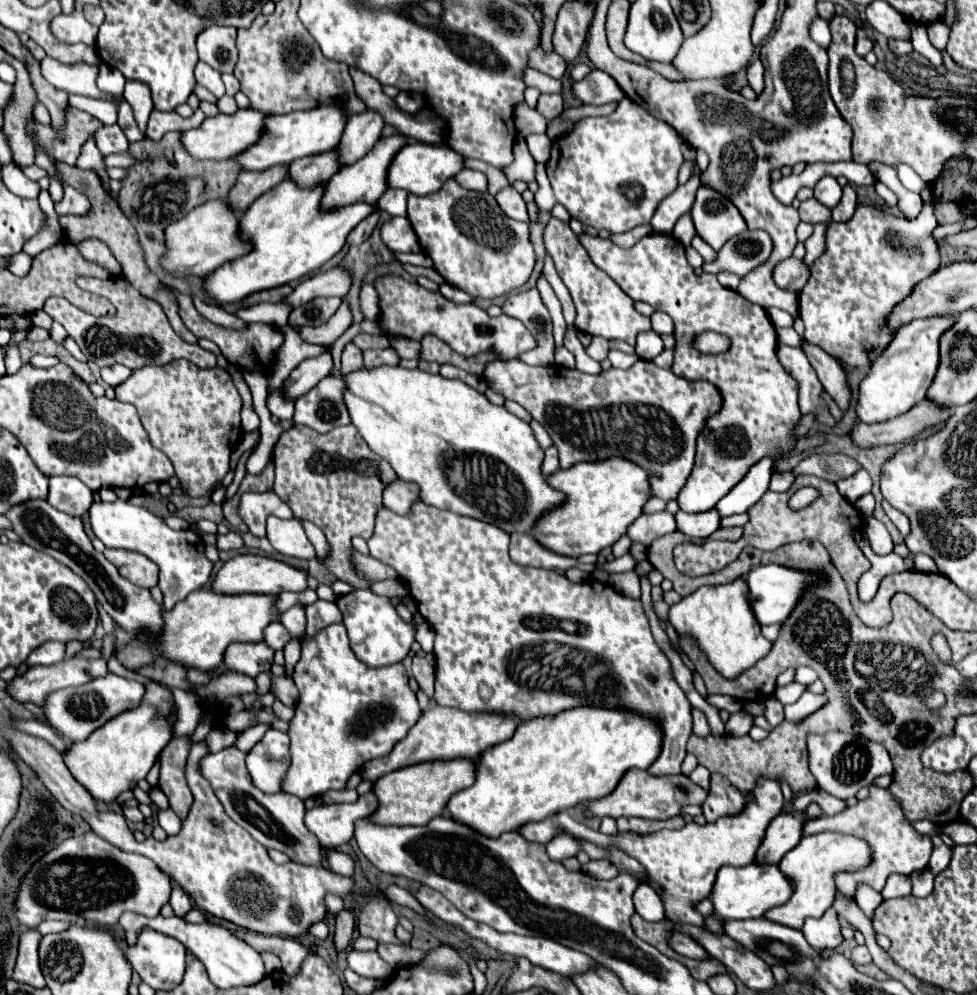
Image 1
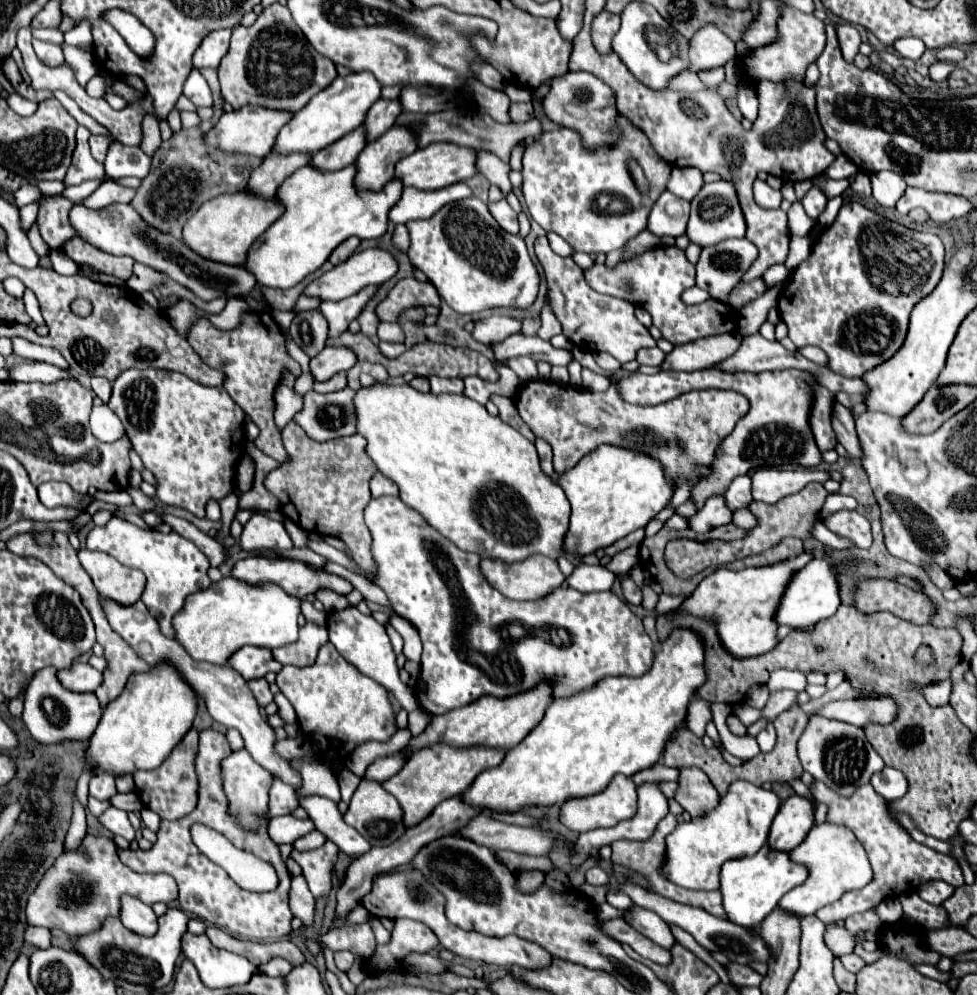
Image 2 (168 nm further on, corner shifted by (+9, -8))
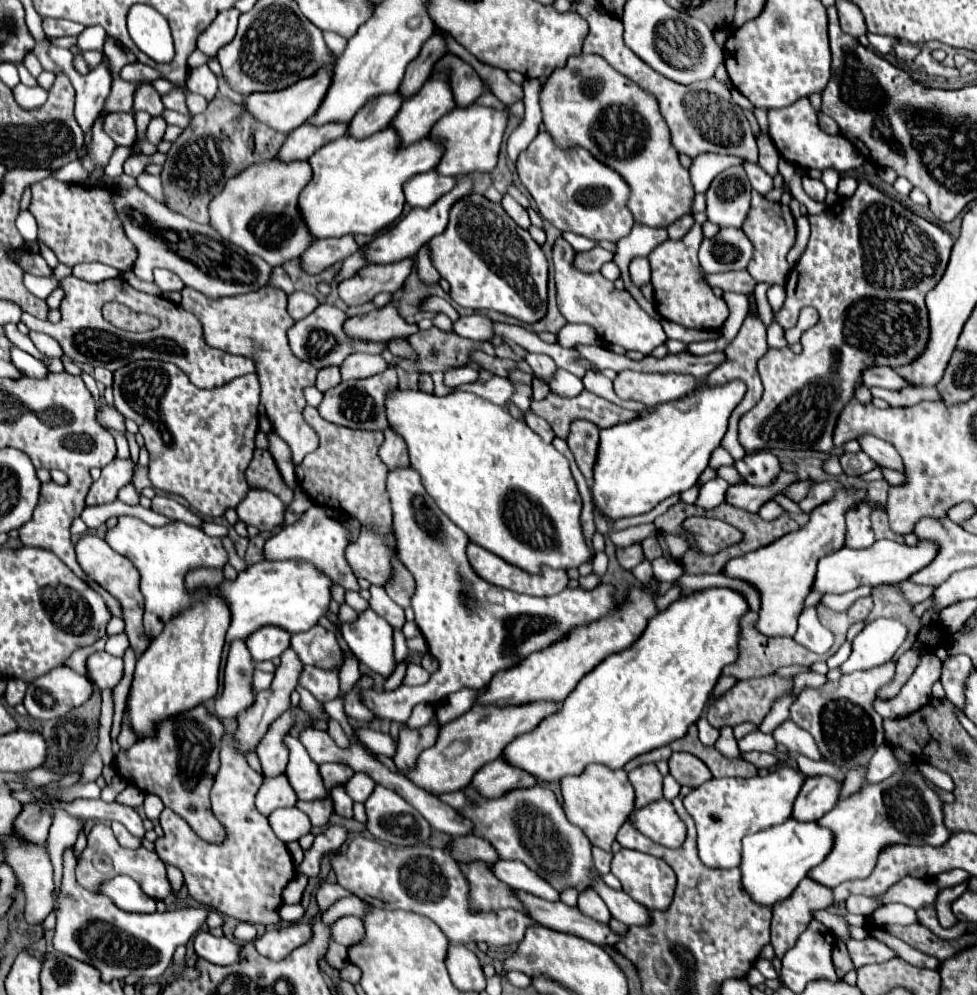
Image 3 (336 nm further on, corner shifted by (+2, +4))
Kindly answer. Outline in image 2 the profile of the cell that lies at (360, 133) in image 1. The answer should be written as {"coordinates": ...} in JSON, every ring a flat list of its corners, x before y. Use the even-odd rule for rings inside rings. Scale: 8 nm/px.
{"coordinates":[[379,99,365,119,367,129,367,141,375,141,379,135,383,135,387,129,395,125,395,119,401,115,401,101,397,99]]}

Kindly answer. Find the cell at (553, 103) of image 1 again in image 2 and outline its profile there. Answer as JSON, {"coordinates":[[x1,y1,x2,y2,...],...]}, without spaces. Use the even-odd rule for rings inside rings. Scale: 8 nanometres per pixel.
{"coordinates":[[511,103,509,117,511,121,527,121,533,119,533,103]]}

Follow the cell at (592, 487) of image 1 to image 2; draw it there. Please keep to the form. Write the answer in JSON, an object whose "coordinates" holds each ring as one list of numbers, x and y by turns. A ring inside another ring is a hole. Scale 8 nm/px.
{"coordinates":[[607,443,585,455,571,471,565,471,557,483,571,503,571,523,563,551,577,557,605,549,631,531,645,527,671,501,677,489,677,485,665,477,659,459]]}

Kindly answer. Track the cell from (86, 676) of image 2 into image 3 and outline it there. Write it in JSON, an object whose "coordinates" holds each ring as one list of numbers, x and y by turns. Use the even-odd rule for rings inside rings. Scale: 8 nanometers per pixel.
{"coordinates":[[98,651,88,657,86,661,86,675,92,683,96,683,102,689,106,687,116,687,118,681,122,679,122,659,114,657,106,651]]}

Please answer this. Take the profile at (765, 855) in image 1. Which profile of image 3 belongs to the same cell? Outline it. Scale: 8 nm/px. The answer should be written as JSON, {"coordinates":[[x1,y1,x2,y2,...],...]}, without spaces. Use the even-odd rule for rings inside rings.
{"coordinates":[[806,777,802,791,798,793,798,799,794,803,792,819,798,819,800,823,818,821,836,805,838,793,840,783,832,777]]}

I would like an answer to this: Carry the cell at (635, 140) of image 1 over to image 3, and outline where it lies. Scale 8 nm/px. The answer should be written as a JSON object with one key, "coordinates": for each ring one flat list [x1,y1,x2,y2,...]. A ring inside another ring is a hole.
{"coordinates":[[542,131,534,137,534,141,528,145,528,149,520,153,516,169,518,169,522,185,534,197,538,213,544,219,548,219,554,227,558,227,560,231,572,231,572,233,588,237,592,241,606,239,612,243,616,243,618,239,622,239,624,235,630,233,630,229,634,225,634,215,630,215,630,211,626,207,626,199,630,195,628,183,622,177,618,177,612,167,606,167,606,163,594,159,594,155,590,151,586,151,584,147,566,147,566,149,558,147,558,143,554,143,552,135,548,131]]}

